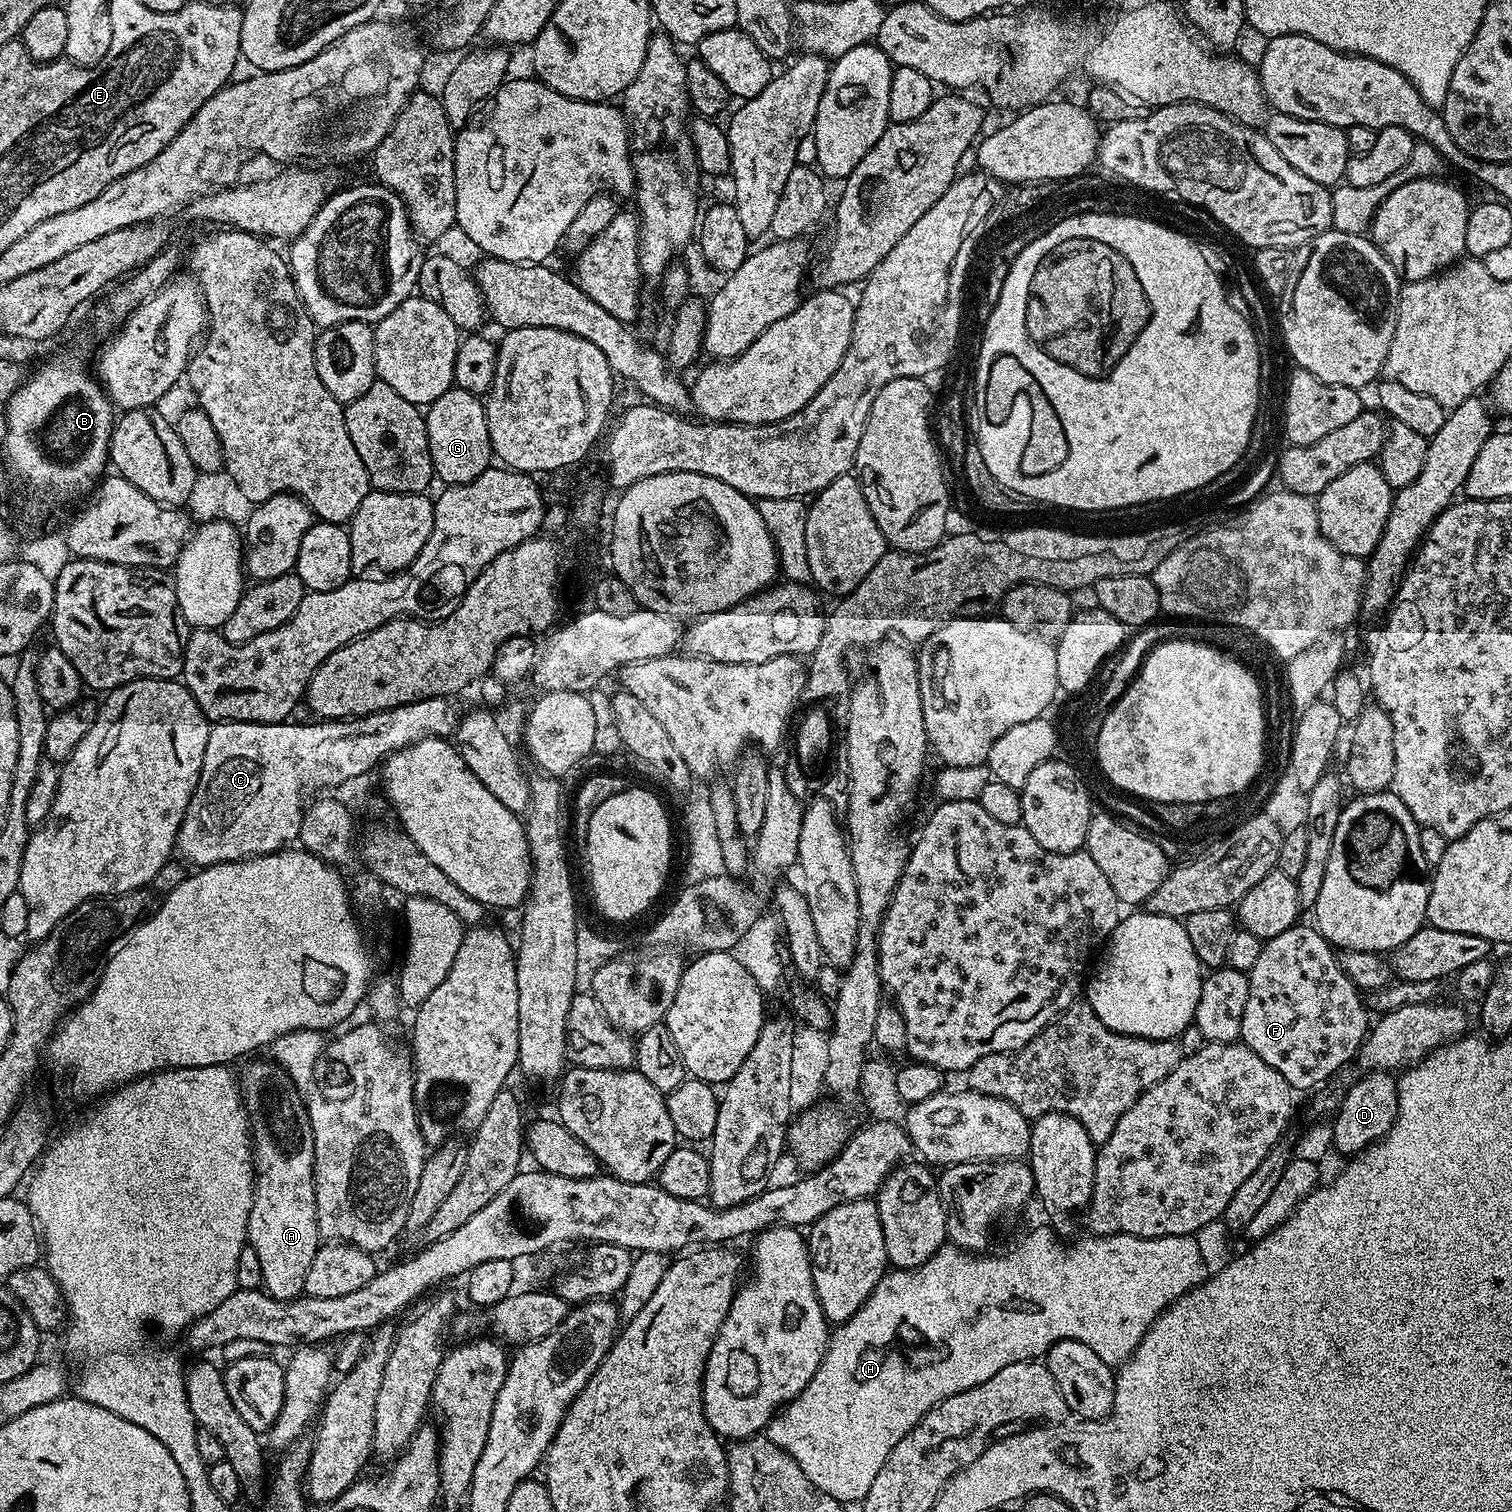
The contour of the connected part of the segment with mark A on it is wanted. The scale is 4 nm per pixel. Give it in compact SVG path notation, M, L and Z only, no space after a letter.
M253 1059L248 1069L242 1076L242 1099L247 1107L250 1117L250 1131L252 1134L252 1163L256 1173L256 1183L252 1190L252 1205L250 1206L250 1218L248 1219L248 1239L247 1247L258 1254L258 1262L262 1266L262 1288L269 1296L276 1300L294 1300L301 1295L306 1282L306 1270L310 1270L310 1262L314 1262L314 1254L322 1247L322 1237L318 1230L318 1214L316 1213L316 1183L314 1182L314 1134L310 1126L310 1118L305 1101L300 1101L300 1096L296 1093L297 1085L288 1077L287 1072L275 1062L267 1064L264 1060Z

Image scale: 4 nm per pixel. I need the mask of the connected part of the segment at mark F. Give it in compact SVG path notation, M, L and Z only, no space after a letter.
M1297 922L1290 930L1282 930L1282 934L1264 941L1258 962L1254 962L1247 974L1250 995L1246 998L1246 1011L1242 1013L1240 1040L1266 1066L1274 1066L1294 1090L1315 1090L1333 1079L1343 1064L1353 1063L1370 1027L1368 1012L1364 1009L1365 997L1342 970L1337 953L1319 928L1307 928L1304 922Z

